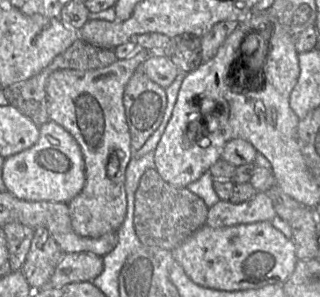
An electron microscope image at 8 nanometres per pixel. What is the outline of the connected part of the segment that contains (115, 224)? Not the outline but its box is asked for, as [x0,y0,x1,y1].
[46,48,164,238]

